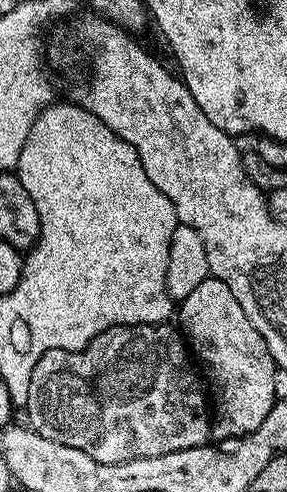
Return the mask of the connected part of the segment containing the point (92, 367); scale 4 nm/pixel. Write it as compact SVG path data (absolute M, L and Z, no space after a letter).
M170 324L114 326L96 336L83 350L44 352L36 368L32 368L28 384L24 413L30 417L29 429L68 448L80 448L80 452L88 452L100 464L120 464L207 445L212 434L208 398L202 395L190 362L183 335Z

